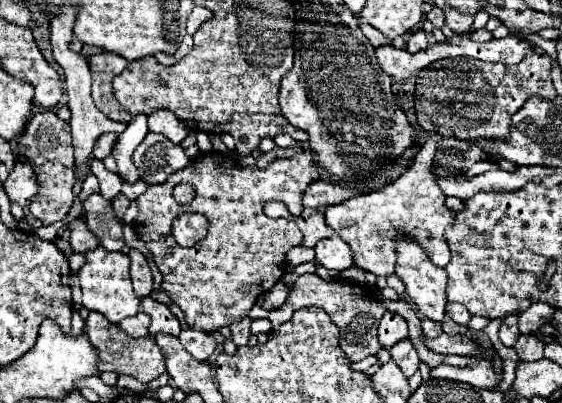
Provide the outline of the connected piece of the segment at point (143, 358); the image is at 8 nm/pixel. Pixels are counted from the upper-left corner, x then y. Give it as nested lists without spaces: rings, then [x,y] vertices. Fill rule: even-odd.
[[[98,311],[88,313],[88,317],[86,317],[86,333],[88,333],[90,341],[100,349],[98,369],[102,369],[102,371],[114,371],[118,375],[130,375],[130,377],[138,379],[140,383],[150,383],[152,379],[156,379],[160,373],[166,371],[164,361],[162,361],[162,353],[160,353],[158,345],[152,341],[152,337],[132,339],[126,333],[122,333],[122,329],[118,329],[114,323],[110,323]]]

